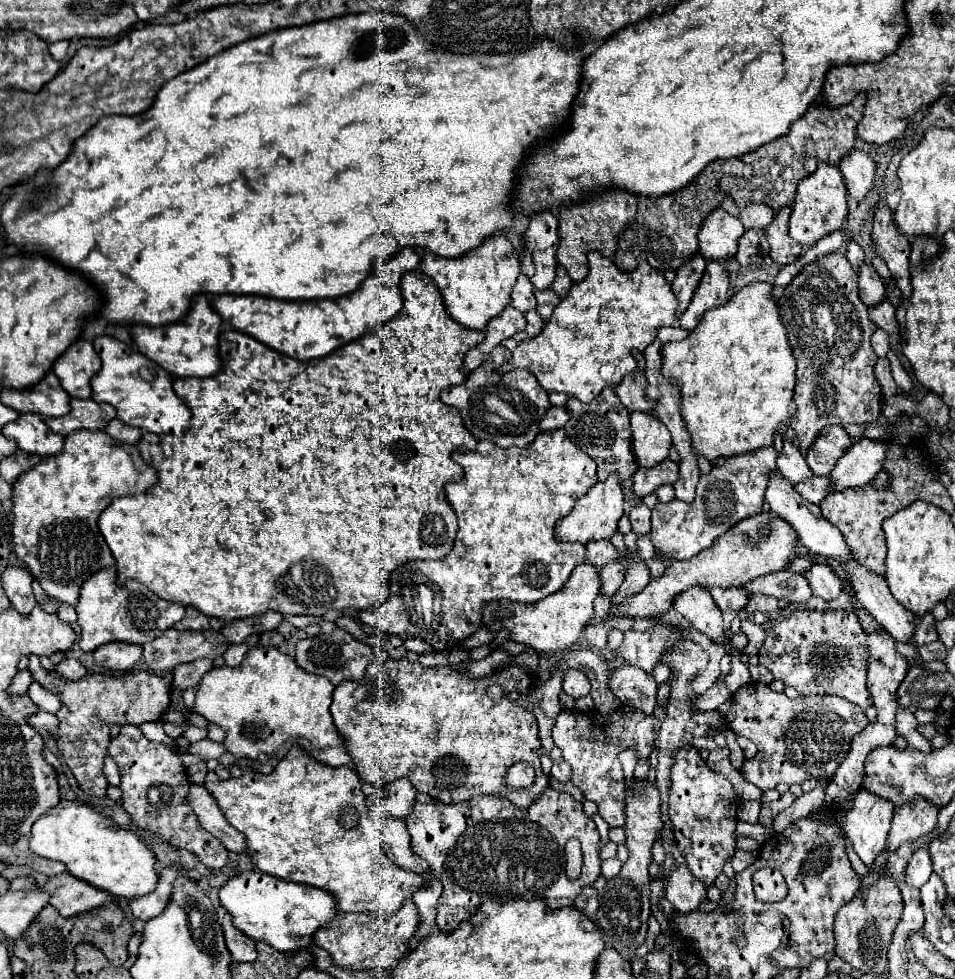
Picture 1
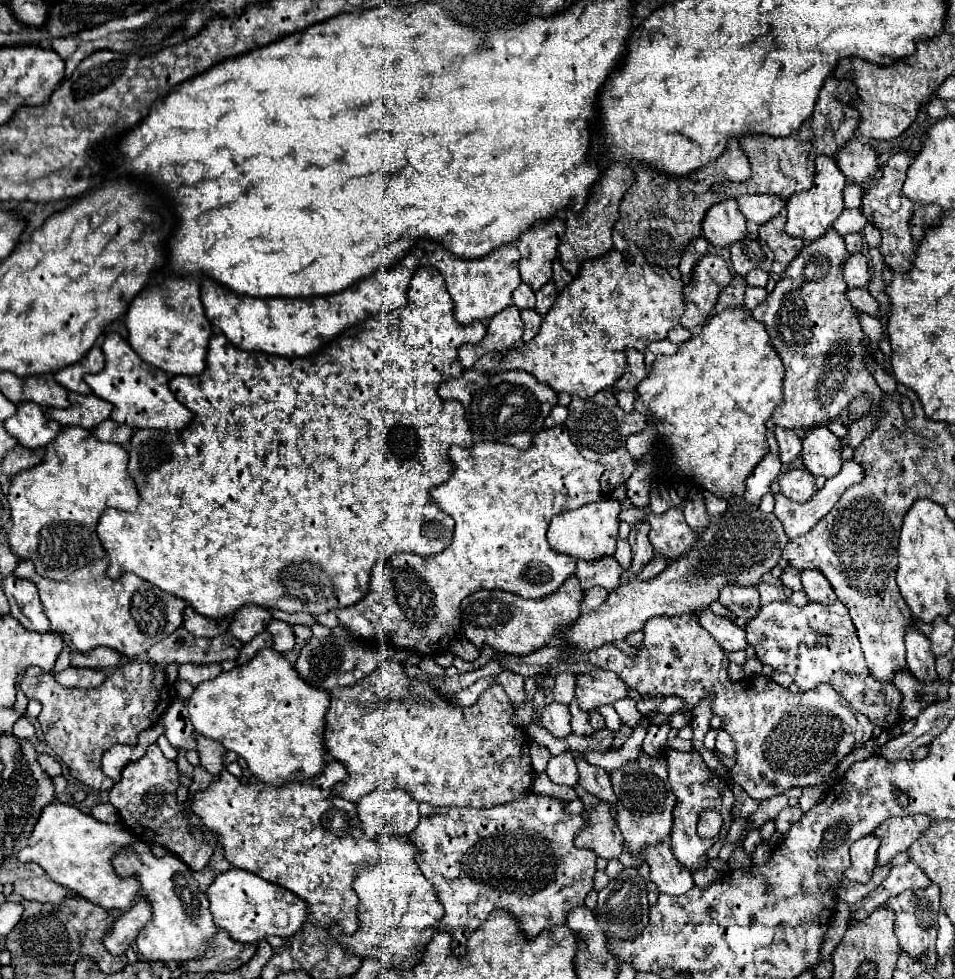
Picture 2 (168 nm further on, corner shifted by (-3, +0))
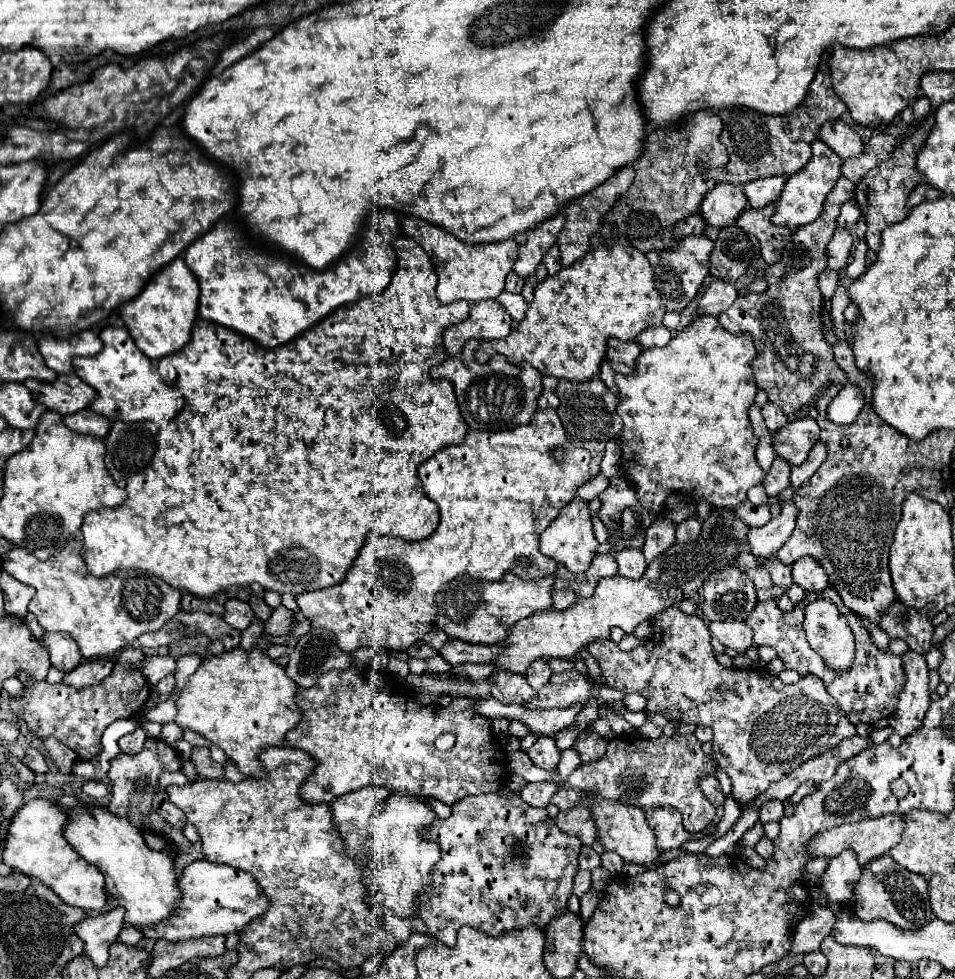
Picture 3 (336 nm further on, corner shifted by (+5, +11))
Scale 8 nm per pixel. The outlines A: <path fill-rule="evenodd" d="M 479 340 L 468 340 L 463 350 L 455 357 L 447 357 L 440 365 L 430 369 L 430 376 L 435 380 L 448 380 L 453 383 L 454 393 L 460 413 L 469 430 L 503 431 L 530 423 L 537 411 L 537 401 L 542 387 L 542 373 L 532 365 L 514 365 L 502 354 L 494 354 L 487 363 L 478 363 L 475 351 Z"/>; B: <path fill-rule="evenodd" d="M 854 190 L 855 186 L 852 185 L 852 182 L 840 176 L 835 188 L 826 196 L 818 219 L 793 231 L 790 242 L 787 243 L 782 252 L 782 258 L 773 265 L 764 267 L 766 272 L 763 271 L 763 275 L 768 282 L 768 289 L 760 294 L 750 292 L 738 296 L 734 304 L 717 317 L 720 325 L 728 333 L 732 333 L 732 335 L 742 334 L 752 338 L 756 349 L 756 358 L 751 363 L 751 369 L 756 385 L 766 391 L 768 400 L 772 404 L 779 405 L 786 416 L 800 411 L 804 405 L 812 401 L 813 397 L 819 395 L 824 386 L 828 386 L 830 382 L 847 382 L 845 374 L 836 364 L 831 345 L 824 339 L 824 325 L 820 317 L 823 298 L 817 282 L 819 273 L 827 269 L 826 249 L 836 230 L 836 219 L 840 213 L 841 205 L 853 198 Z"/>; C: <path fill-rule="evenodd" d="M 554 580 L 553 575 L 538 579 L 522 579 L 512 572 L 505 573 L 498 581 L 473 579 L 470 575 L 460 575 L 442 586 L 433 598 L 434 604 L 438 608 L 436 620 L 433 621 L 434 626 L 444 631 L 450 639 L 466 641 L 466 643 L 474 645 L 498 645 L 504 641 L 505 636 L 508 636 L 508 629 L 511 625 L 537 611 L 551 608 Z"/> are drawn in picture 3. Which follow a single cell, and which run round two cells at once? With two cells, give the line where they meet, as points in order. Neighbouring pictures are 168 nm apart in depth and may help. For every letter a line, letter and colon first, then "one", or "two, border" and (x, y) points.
A: one
B: one
C: one

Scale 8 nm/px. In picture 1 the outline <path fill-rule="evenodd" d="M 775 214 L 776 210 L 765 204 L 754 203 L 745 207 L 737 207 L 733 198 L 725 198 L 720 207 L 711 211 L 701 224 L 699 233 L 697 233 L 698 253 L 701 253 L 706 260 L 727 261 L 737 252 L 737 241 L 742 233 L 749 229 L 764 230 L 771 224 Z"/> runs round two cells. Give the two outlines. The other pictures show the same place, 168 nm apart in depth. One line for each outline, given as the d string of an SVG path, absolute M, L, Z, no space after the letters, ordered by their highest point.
M725 198L720 207L724 208L730 216L735 216L743 224L745 230L764 230L771 224L776 210L769 208L765 204L754 203L745 207L737 207L733 198Z
M722 207L715 208L703 220L698 239L698 253L706 260L727 261L737 252L737 241L746 232L735 216L730 216Z

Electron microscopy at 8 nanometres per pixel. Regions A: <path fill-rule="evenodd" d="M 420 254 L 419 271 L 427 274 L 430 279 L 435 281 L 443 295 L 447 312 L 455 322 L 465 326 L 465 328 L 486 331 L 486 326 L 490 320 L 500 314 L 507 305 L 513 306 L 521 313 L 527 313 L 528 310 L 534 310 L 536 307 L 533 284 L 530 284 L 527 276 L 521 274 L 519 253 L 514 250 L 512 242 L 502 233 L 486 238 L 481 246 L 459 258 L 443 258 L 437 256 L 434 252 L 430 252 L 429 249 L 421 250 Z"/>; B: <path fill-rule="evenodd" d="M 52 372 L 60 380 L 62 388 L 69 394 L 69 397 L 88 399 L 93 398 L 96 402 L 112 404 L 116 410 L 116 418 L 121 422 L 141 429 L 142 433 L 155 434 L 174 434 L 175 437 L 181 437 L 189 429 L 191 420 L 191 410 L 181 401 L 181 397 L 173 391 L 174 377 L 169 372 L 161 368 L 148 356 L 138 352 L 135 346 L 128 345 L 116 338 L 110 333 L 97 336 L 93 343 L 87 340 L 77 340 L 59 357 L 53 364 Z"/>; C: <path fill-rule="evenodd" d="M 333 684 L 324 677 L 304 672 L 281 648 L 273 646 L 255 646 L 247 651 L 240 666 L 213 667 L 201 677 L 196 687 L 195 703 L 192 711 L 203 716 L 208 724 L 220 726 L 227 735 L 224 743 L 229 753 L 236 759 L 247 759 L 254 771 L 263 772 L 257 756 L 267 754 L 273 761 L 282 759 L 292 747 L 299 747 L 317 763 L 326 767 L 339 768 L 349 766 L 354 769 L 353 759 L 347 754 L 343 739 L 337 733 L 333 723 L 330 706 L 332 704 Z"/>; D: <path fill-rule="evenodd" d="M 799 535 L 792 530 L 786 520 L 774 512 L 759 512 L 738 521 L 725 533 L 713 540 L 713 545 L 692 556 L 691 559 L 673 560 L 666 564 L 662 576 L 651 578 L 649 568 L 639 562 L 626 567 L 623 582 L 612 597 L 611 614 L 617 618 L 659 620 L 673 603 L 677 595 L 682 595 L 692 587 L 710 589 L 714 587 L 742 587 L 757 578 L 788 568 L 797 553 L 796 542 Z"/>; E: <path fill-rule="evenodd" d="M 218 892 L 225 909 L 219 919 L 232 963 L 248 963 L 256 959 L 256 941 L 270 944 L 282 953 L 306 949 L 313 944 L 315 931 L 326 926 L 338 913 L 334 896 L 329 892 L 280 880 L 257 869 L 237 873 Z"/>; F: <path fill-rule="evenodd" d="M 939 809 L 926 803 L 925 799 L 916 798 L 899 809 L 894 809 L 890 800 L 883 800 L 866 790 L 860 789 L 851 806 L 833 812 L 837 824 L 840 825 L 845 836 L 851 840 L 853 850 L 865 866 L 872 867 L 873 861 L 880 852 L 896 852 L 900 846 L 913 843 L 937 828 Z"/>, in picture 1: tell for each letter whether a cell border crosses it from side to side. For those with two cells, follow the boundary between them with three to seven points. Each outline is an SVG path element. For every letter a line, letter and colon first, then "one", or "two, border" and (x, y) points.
A: two, border (521, 274), (517, 277), (510, 291), (510, 304)
B: two, border (92, 343), (101, 363), (89, 381), (92, 396)
C: one
D: two, border (651, 578), (640, 591), (626, 596), (613, 606)
E: two, border (225, 912), (230, 915), (232, 924), (238, 930), (255, 941)
F: two, border (894, 809), (886, 835), (886, 850)

